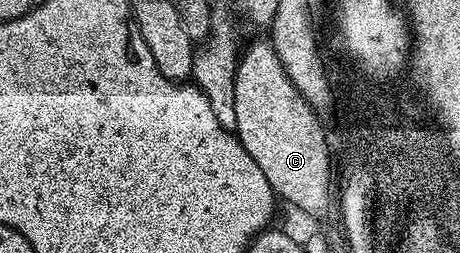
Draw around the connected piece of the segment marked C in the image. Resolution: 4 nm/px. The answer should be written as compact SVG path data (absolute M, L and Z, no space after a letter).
M268 41L253 42L240 51L235 72L237 139L259 164L274 195L305 214L325 214L335 198L335 186L326 173L328 162L313 107L295 88L285 66Z

